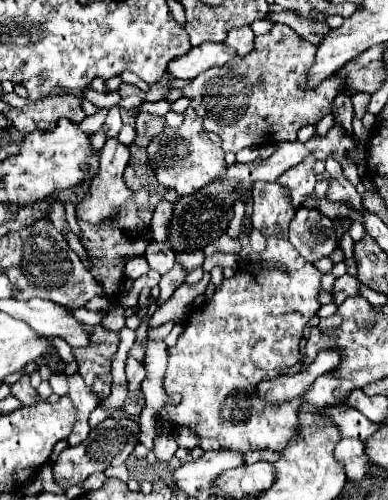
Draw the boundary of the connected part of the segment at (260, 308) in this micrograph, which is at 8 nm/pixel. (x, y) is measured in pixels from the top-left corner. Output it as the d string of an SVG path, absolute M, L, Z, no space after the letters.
M266 237L266 249L260 253L258 261L252 261L240 267L232 279L224 279L224 283L214 291L206 305L188 313L184 321L184 331L178 337L178 343L168 349L168 369L164 375L164 391L166 395L180 395L178 405L166 405L160 411L160 417L170 417L176 425L192 429L198 437L214 437L222 447L230 447L236 451L284 451L290 443L298 439L300 429L300 407L304 403L304 395L286 401L268 405L258 395L258 383L272 379L286 369L300 365L298 341L302 337L302 327L314 317L320 309L320 279L322 273L306 261L288 239Z

